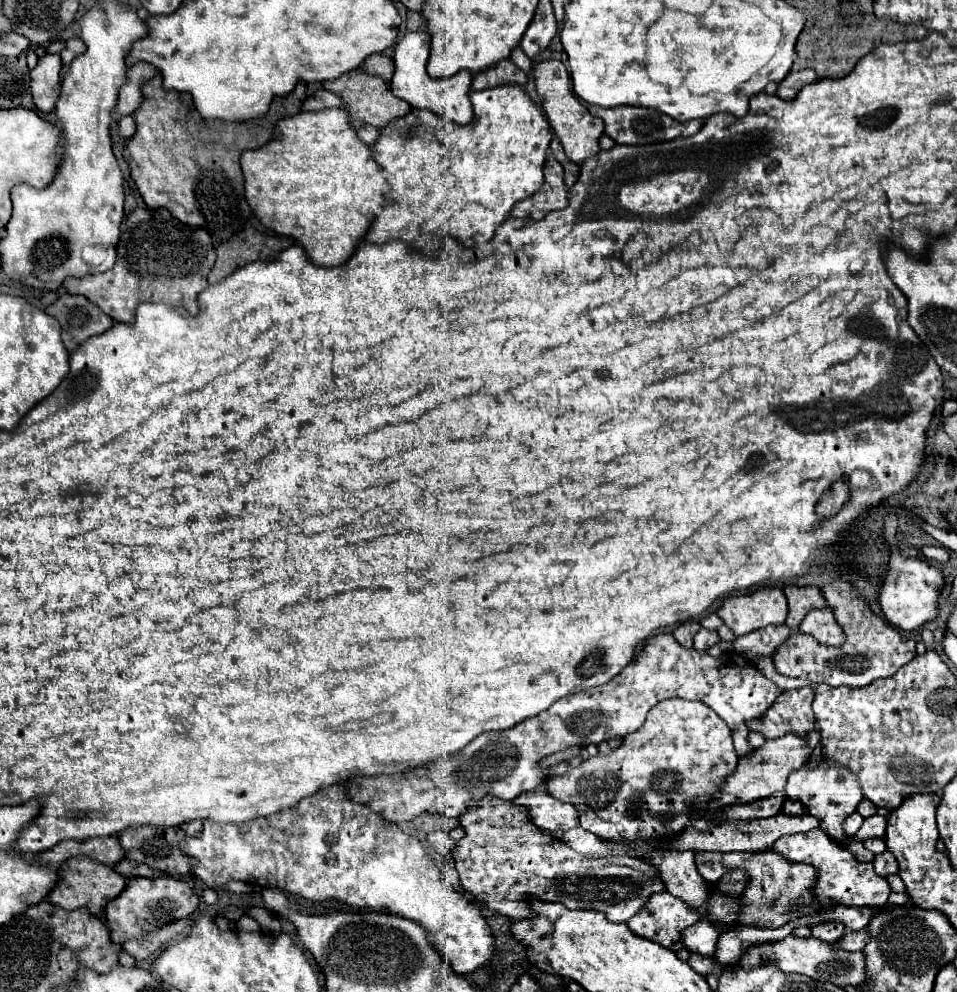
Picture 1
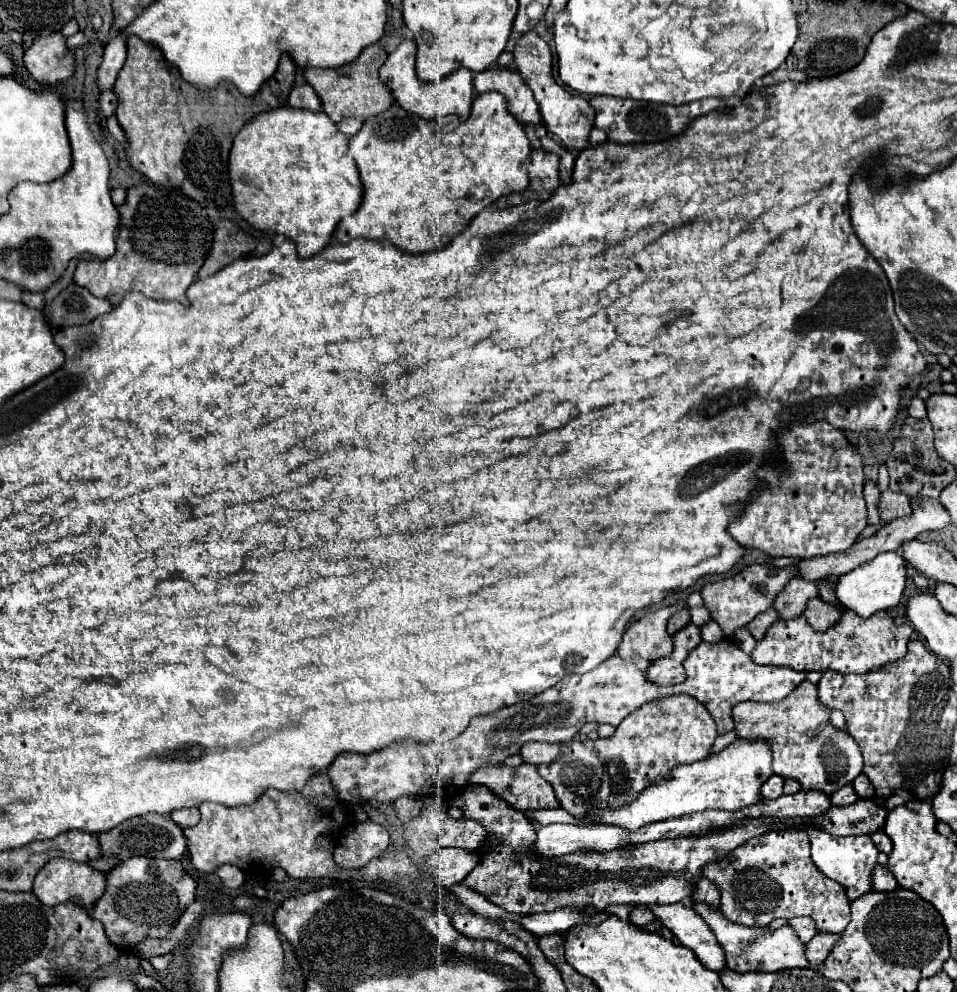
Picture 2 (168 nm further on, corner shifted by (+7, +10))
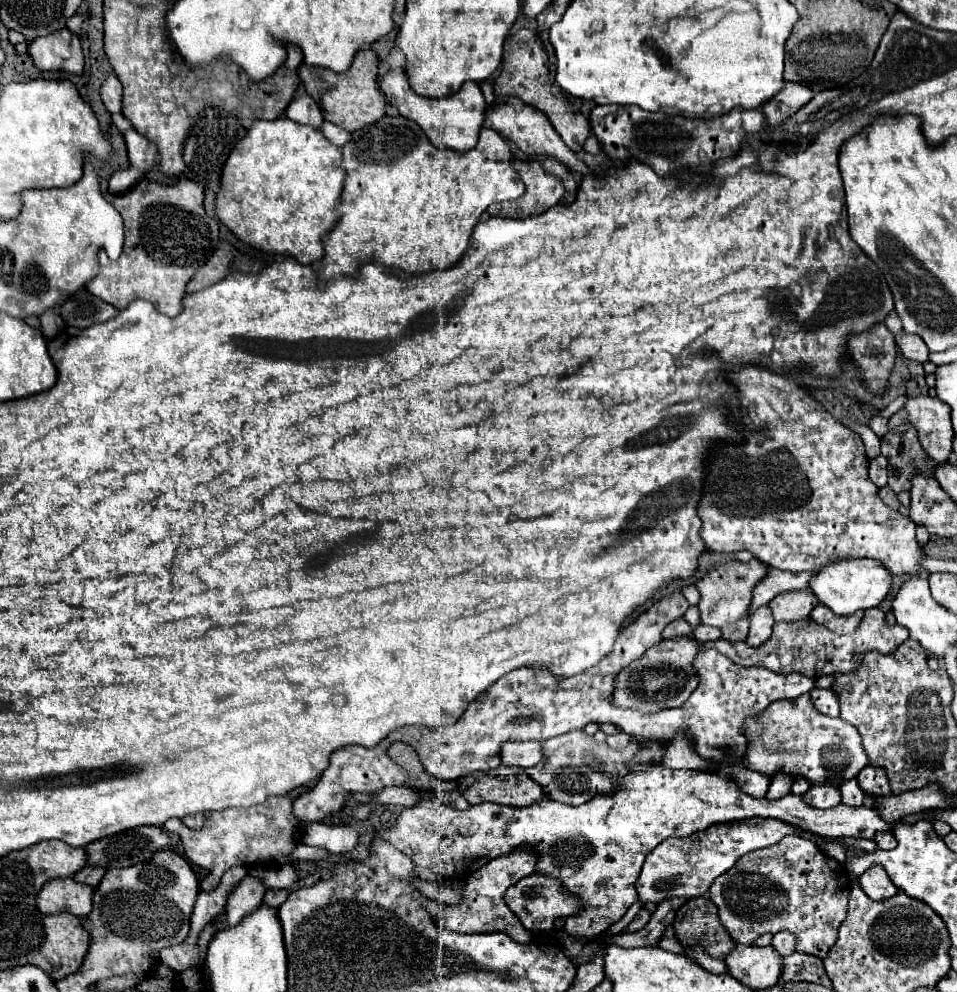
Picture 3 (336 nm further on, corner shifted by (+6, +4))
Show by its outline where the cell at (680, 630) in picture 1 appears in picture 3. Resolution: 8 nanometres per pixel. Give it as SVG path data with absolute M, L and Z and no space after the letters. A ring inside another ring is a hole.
M679 618L679 620L675 620L675 622L671 622L671 624L667 624L665 626L665 630L663 630L663 638L673 638L673 636L689 636L689 634L693 634L693 628L683 620L683 618Z

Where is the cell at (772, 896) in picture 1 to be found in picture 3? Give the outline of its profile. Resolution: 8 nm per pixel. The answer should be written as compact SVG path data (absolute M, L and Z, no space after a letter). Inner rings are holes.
M785 836L777 846L753 850L753 854L745 854L745 858L737 860L733 870L727 870L713 882L709 890L709 898L719 908L719 920L729 930L731 938L739 944L753 944L761 934L777 934L781 930L789 930L797 936L797 950L805 954L813 954L825 958L833 942L837 940L837 930L845 920L847 900L849 900L851 880L847 886L847 870L837 860L825 856L811 840L803 840L797 836Z

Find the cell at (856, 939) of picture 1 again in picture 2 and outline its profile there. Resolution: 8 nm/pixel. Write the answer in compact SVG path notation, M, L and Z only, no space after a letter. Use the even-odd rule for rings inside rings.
M828 934L828 936L814 936L808 944L806 944L806 960L808 960L808 968L818 970L822 966L822 962L826 960L828 952L832 950L832 944L840 938L840 934Z

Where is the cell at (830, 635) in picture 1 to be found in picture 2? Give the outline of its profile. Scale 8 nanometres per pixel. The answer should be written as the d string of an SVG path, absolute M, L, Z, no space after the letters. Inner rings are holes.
M812 598L808 604L806 604L806 610L804 610L804 616L808 620L808 624L818 630L818 632L824 632L830 628L830 612L832 612L832 626L840 620L842 612L840 608L836 608L834 604L830 606L828 602L824 602L822 598Z

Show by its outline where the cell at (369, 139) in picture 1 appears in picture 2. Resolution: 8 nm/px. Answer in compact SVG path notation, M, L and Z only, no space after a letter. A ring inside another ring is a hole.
M346 118L346 120L340 120L338 124L338 130L346 136L346 138L350 138L352 134L356 134L358 130L360 130L360 126L362 126L362 122L358 122L358 120L352 120L352 118Z

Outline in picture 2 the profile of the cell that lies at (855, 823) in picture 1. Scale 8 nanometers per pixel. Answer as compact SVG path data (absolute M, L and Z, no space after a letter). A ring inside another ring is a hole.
M846 784L846 786L838 788L838 790L830 796L832 806L848 806L848 804L854 804L856 800L858 800L858 796L856 796L856 790L852 788L852 784Z

